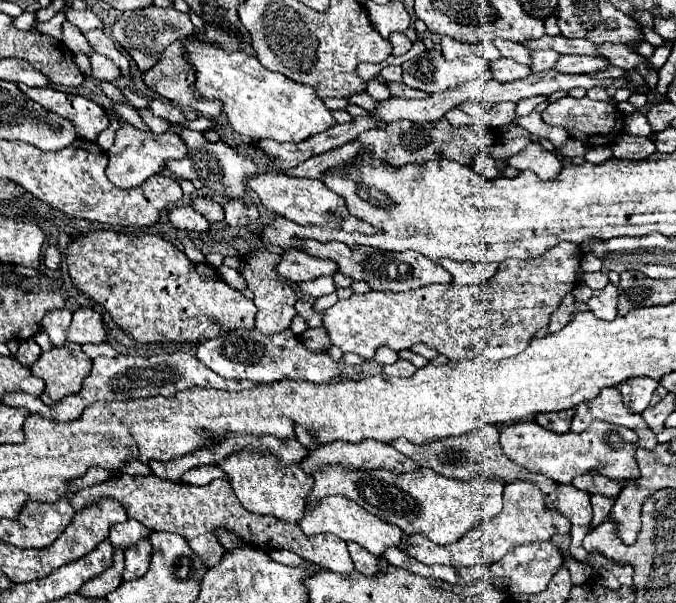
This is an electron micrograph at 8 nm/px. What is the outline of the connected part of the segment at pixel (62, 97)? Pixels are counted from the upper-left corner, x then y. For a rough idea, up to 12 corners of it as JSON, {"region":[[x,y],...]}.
{"region":[[17,84],[43,108],[75,126],[79,138],[97,140],[109,116],[87,98],[53,88]]}

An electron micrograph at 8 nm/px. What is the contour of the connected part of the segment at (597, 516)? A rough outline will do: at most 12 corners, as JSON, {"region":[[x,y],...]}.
{"region":[[591,496],[593,520],[599,526],[611,510],[615,498]]}

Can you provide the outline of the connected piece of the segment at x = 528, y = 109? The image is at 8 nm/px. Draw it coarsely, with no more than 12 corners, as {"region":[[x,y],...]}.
{"region":[[543,96],[527,98],[517,104],[515,116],[527,116],[543,102]]}

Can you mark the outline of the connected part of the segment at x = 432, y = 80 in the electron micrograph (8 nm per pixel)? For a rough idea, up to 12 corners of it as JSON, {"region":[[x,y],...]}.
{"region":[[427,50],[403,62],[403,82],[427,94],[491,80],[479,56]]}

